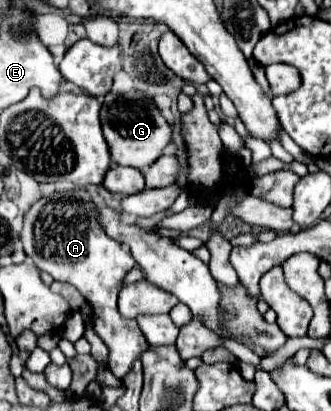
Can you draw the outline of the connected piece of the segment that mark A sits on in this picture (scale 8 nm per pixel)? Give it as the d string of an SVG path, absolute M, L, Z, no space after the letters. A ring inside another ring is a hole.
M84 188L58 190L52 196L38 200L24 216L20 240L26 256L32 258L40 270L48 272L54 280L76 286L92 306L94 330L110 348L108 368L122 380L144 350L148 350L148 342L138 324L124 320L116 308L122 278L136 266L128 246L116 242L104 232L102 224L98 222L98 206Z

